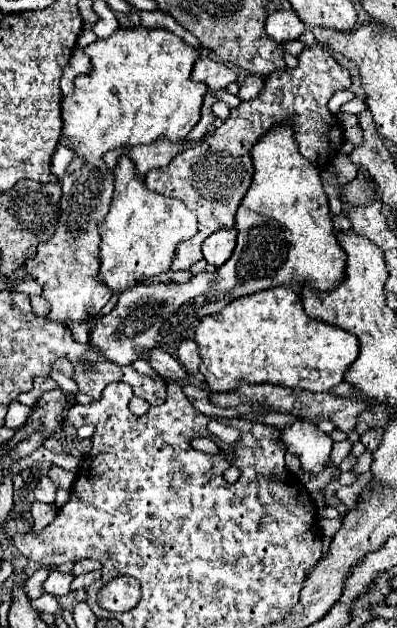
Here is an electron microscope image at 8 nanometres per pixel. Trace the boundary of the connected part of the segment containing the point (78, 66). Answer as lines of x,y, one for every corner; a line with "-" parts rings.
77,47
77,49
73,51
73,55
71,55
69,65
63,69
63,77
61,77
61,93
63,93
63,95
71,93
71,89
73,89
73,79
75,79
78,74
89,73
90,70
91,61
89,61
87,53
85,53
81,47

